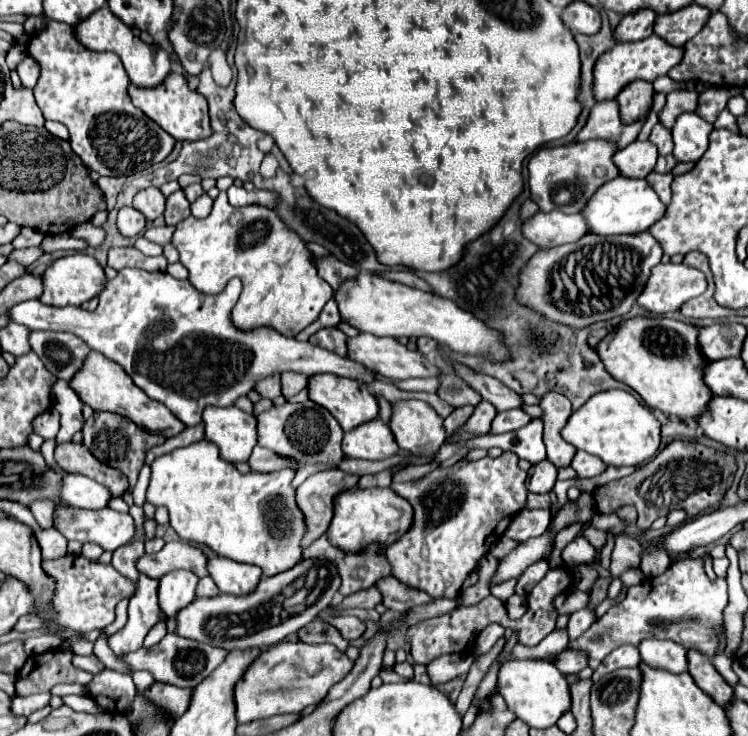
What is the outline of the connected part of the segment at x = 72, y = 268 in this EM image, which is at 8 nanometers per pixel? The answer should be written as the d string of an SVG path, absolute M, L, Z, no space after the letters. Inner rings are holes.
M83 252L57 258L53 264L47 266L43 276L45 276L45 288L43 288L43 294L39 296L39 300L49 306L69 306L69 304L81 306L85 300L97 296L105 286L103 266L93 256L87 256Z

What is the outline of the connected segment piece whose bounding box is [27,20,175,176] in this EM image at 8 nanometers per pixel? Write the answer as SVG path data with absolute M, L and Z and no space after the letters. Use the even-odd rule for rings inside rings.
M47 20L45 30L31 38L27 52L41 66L35 100L45 120L57 120L69 128L71 148L89 170L101 176L129 176L171 154L175 140L129 100L129 78L117 54L83 48L73 26L53 20Z

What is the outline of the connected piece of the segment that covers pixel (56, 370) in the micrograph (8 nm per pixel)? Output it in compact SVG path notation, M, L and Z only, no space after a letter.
M32 331L29 343L45 368L67 382L81 370L91 352L81 338L67 332Z

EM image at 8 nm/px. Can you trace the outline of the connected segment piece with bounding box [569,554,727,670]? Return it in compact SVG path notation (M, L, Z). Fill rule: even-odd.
M705 554L705 556L699 556L699 558L695 558L695 560L679 560L679 562L674 562L670 565L670 567L661 575L657 576L657 578L653 578L653 582L641 582L641 584L637 584L637 586L631 586L629 590L627 590L627 596L625 596L625 600L619 604L619 606L613 606L613 608L609 608L597 622L593 622L591 624L591 628L585 632L585 634L581 634L579 636L579 640L573 640L571 644L569 644L569 648L575 648L575 650L585 650L587 654L589 654L589 668L597 668L615 648L619 648L619 646L623 646L623 644L633 644L633 646L637 646L637 644L641 644L641 640L647 640L647 638L659 638L659 640L673 640L673 642L677 642L677 644L681 644L685 650L691 650L691 648L695 648L695 650L699 650L699 652L703 652L705 656L713 656L715 654L715 648L717 648L717 638L715 638L715 630L719 630L719 628L723 628L723 618L721 618L721 612L723 612L723 608L727 606L727 584L725 584L725 580L717 580L717 582L711 582L709 578L707 578L707 574L705 574L705 558L707 558L709 554Z

